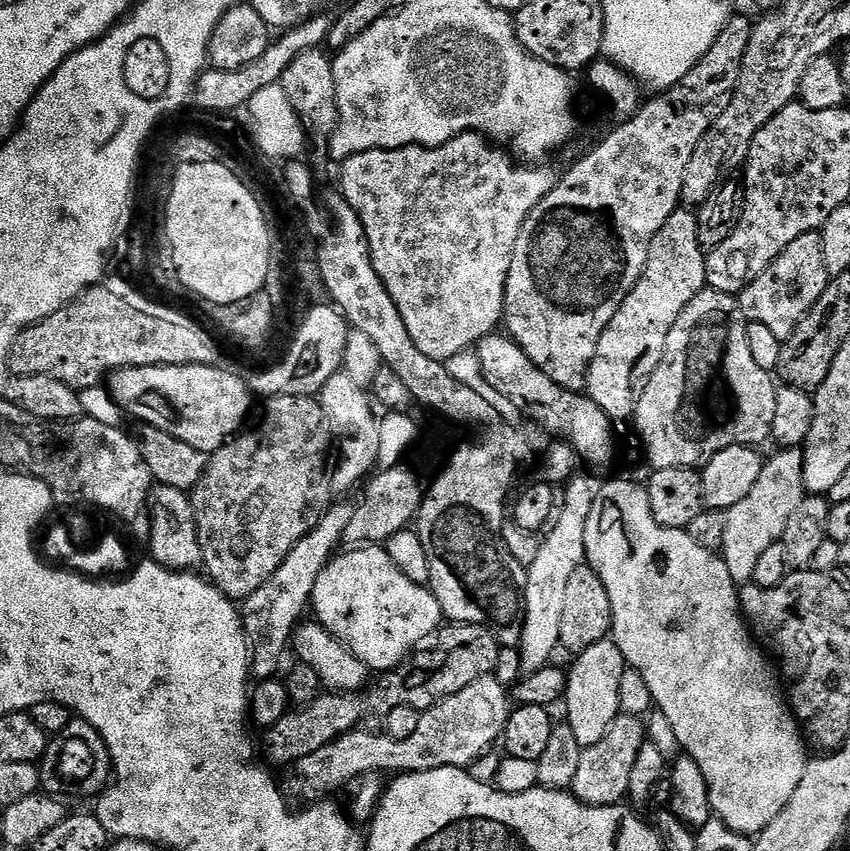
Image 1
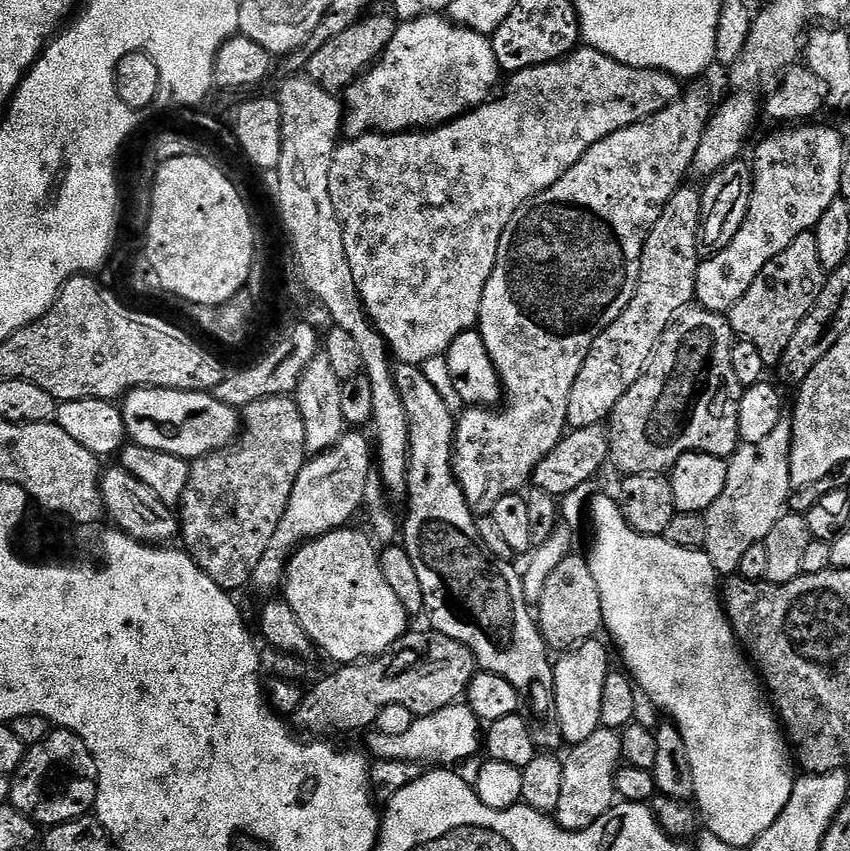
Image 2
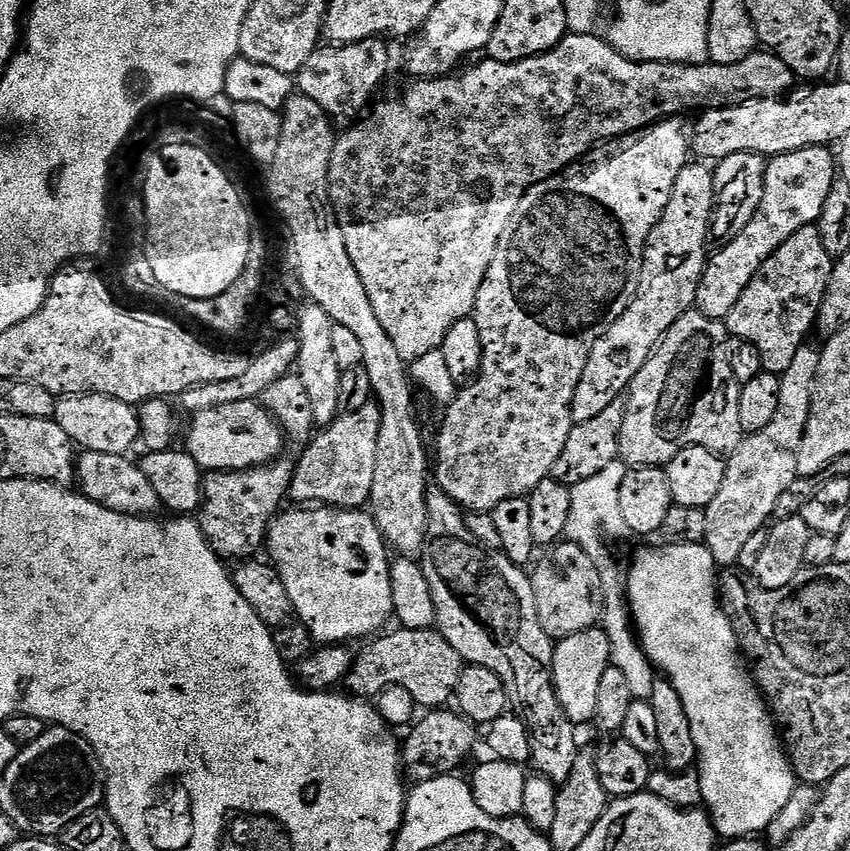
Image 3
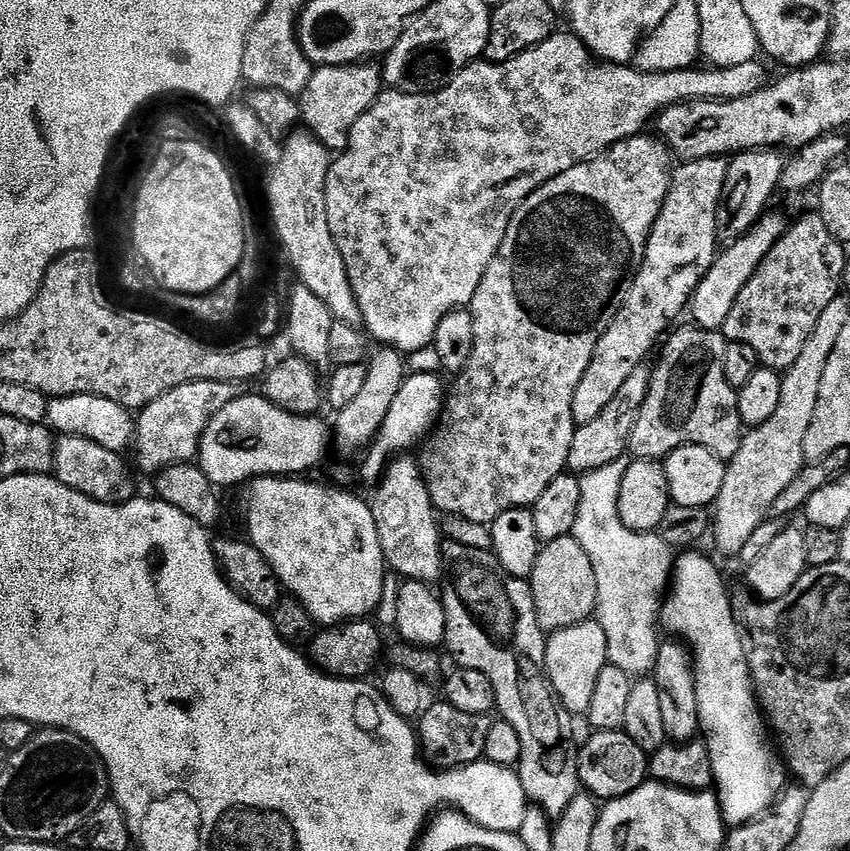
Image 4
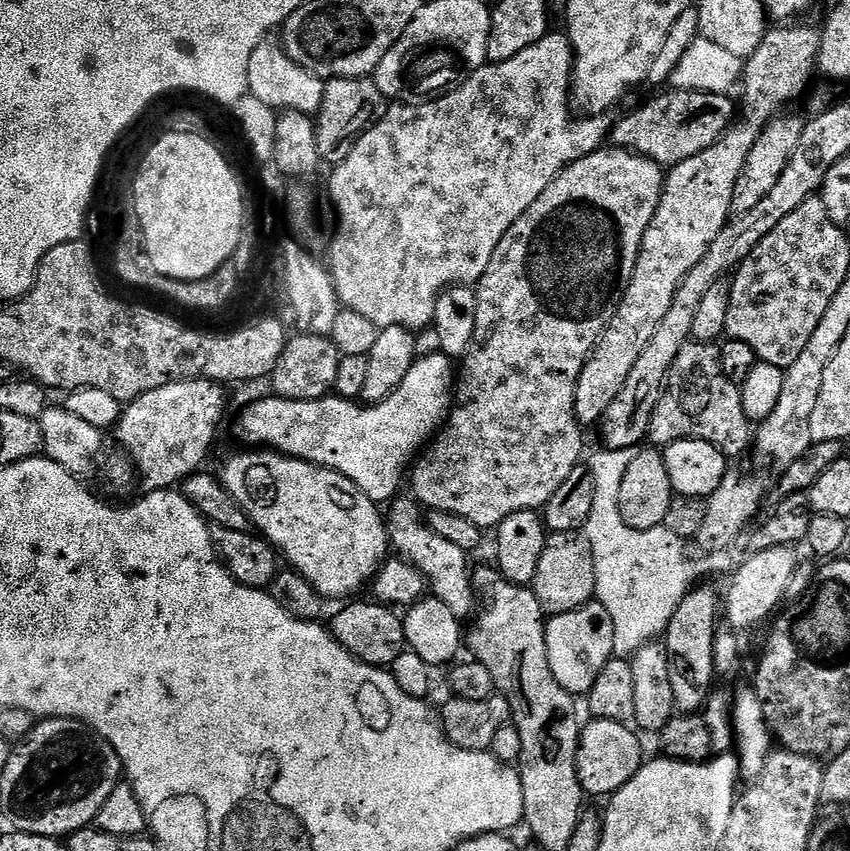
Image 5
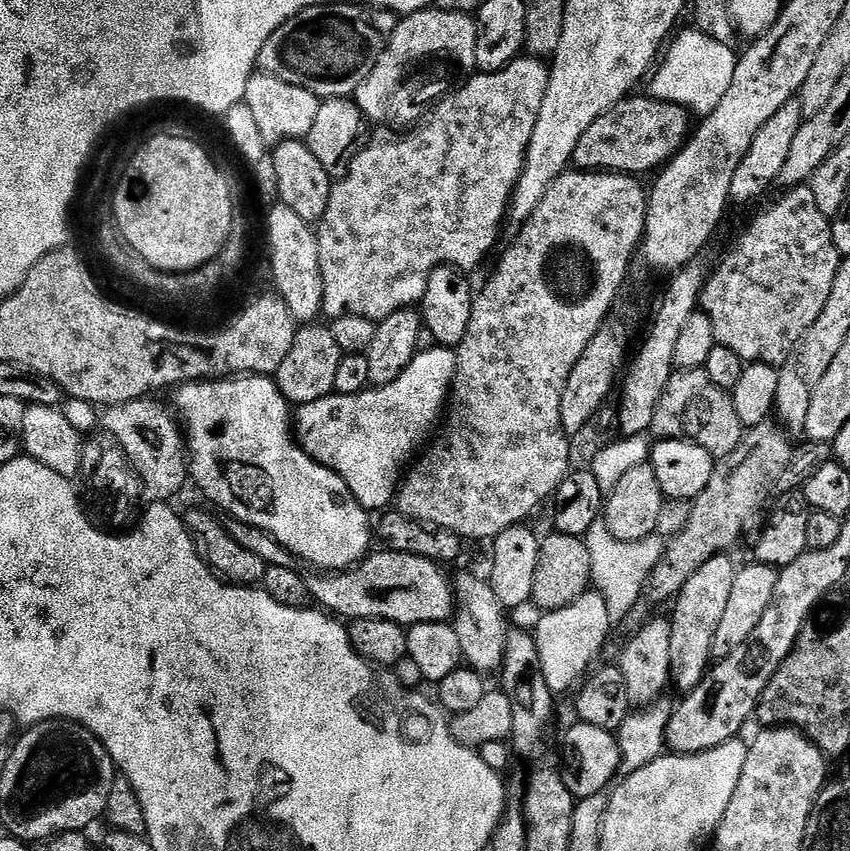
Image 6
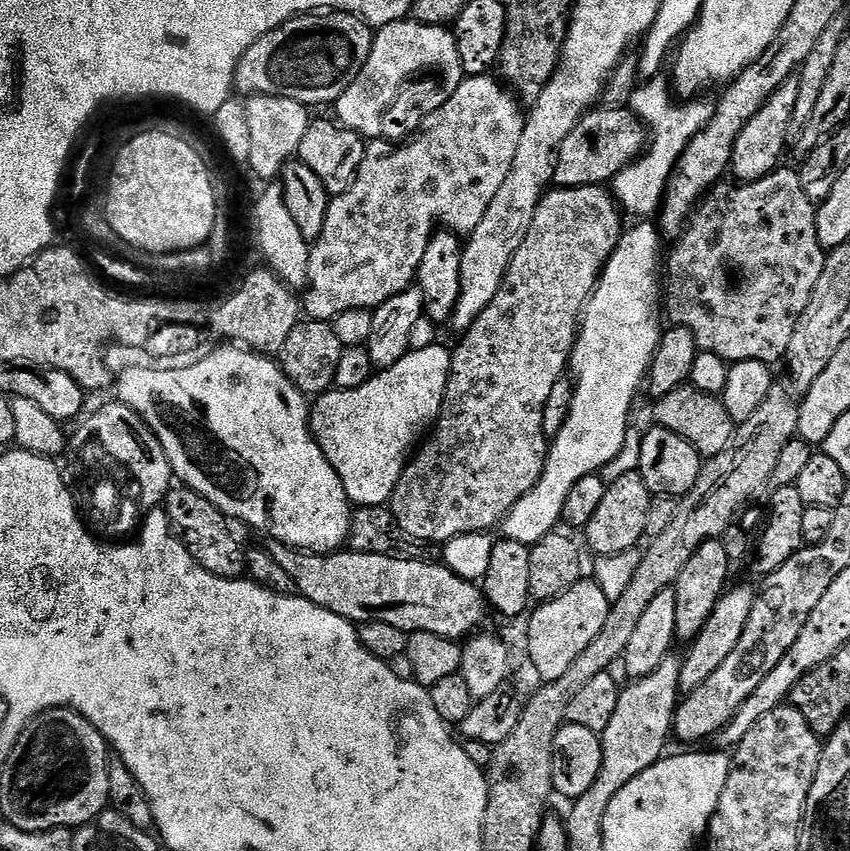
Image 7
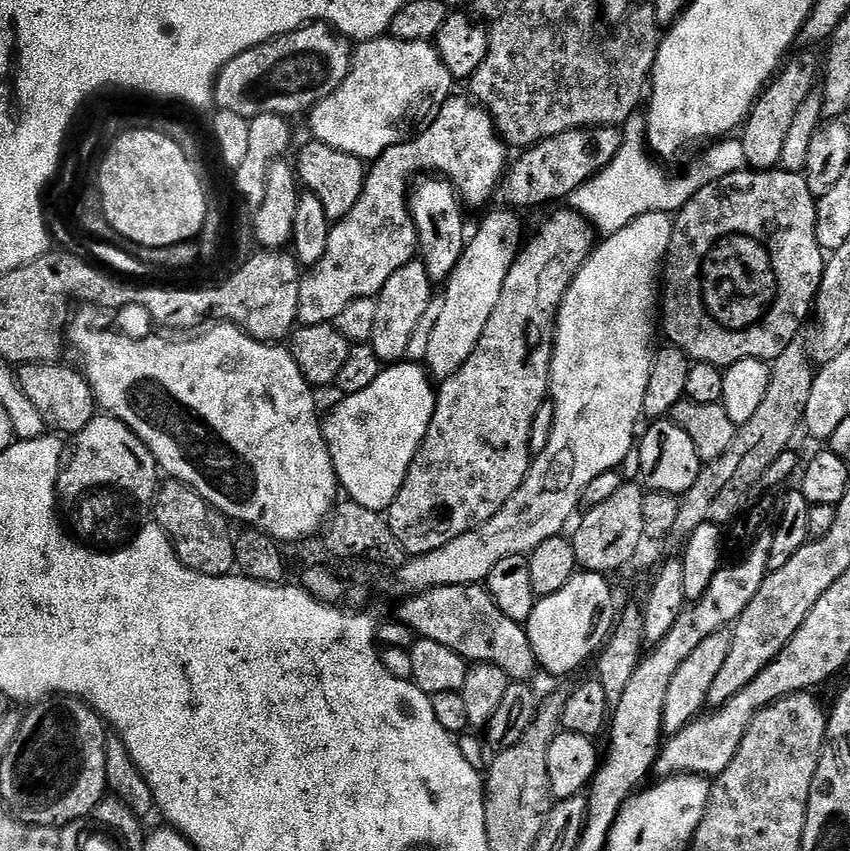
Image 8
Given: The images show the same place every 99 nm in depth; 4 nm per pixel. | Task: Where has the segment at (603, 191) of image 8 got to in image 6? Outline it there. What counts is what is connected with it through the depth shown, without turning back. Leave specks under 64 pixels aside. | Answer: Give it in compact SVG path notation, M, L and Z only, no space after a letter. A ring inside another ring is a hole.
M694 26L681 30L669 41L662 59L655 65L647 81L646 92L653 100L677 104L689 113L700 112L701 117L706 117L712 113L714 106L718 106L718 102L722 102L734 78L738 54L730 48L729 43L710 37Z

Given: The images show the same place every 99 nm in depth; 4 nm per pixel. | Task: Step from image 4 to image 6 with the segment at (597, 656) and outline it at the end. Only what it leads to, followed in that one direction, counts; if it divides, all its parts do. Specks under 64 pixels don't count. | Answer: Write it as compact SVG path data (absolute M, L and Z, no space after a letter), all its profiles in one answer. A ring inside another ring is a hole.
M595 590L584 592L568 606L562 606L562 610L543 613L539 618L541 620L536 624L534 637L538 658L541 659L541 673L549 690L560 694L572 686L574 688L593 667L592 659L599 654L614 623L603 594Z

